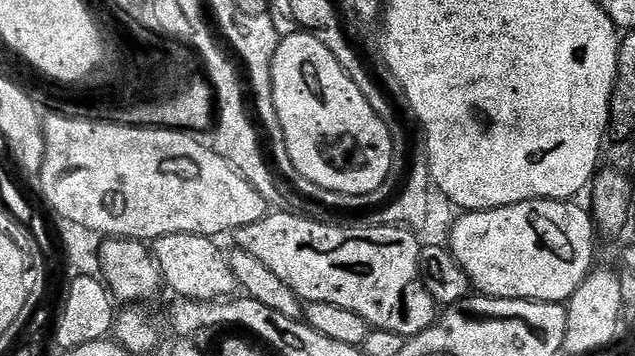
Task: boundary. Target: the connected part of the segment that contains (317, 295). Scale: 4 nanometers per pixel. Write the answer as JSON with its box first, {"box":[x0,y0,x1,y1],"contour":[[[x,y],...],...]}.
{"box":[232,211,440,339],"contour":[[[270,211],[267,212],[264,219],[260,219],[260,223],[252,223],[248,227],[235,229],[232,240],[235,241],[233,244],[237,248],[248,251],[248,255],[252,255],[260,263],[264,263],[264,267],[268,267],[268,271],[272,271],[272,275],[276,275],[276,279],[280,279],[280,283],[288,283],[288,287],[292,287],[294,294],[301,297],[303,302],[332,303],[332,307],[344,307],[344,311],[356,311],[356,315],[360,315],[360,319],[367,321],[373,328],[392,331],[403,339],[416,335],[427,329],[440,313],[434,296],[428,292],[426,284],[422,281],[423,242],[418,242],[419,234],[417,232],[403,228],[401,225],[375,225],[373,223],[367,225],[367,229],[345,229],[342,225],[325,225],[322,221],[309,221],[306,217],[297,217],[294,211]]]}

